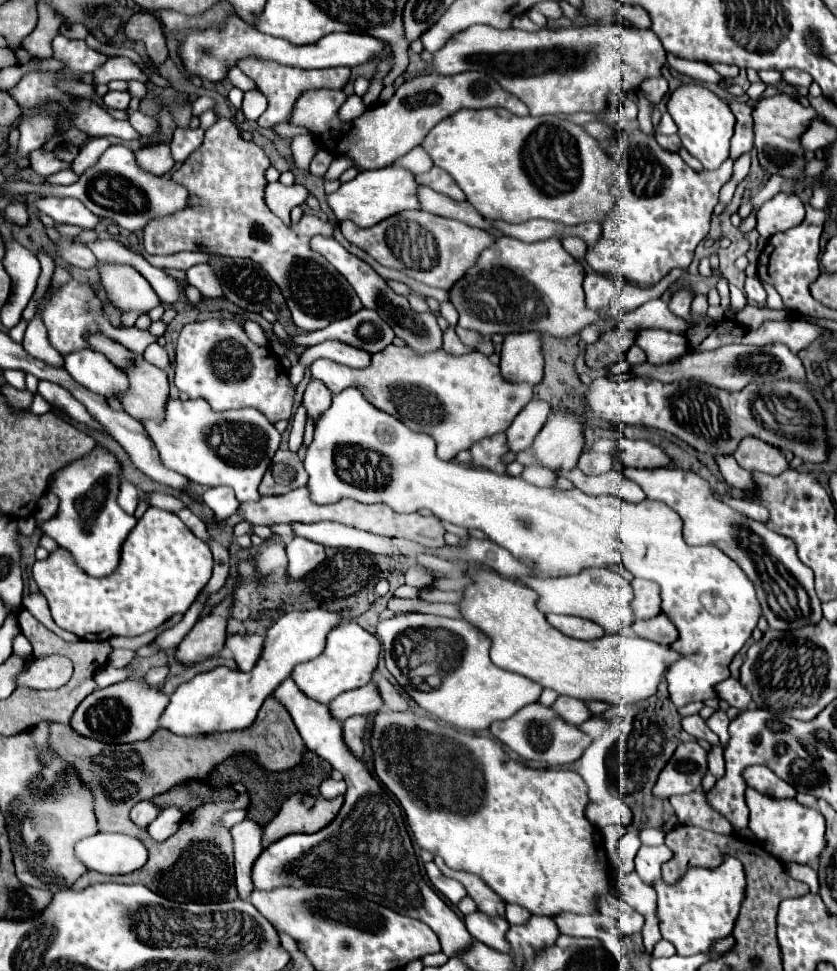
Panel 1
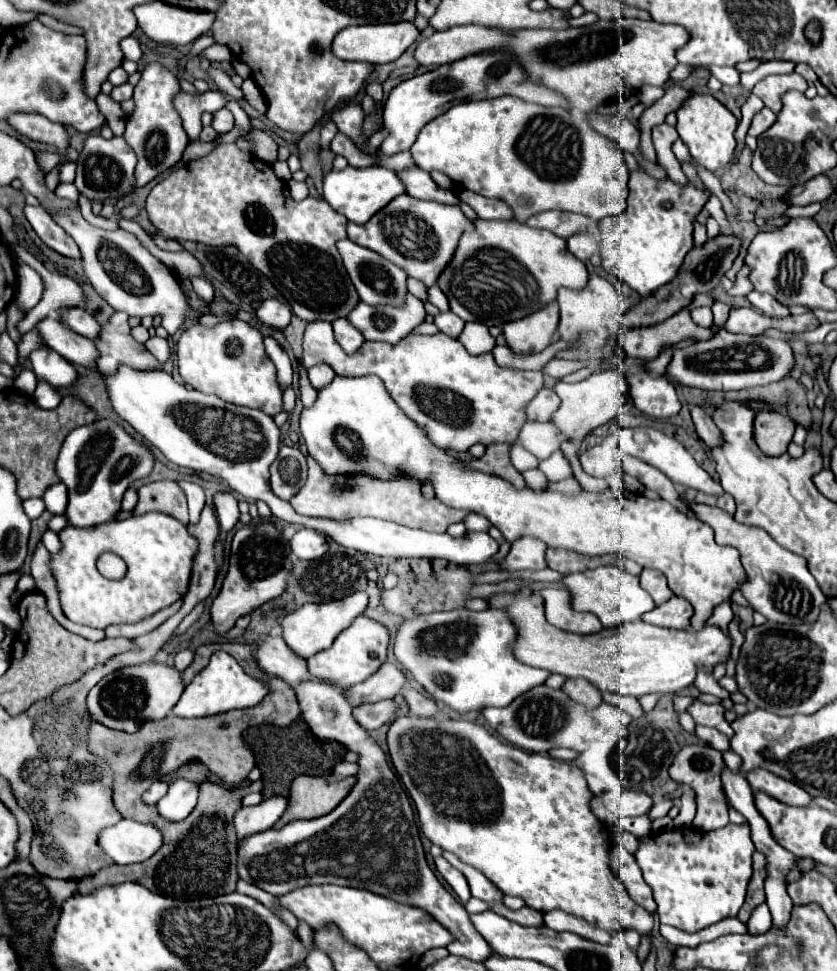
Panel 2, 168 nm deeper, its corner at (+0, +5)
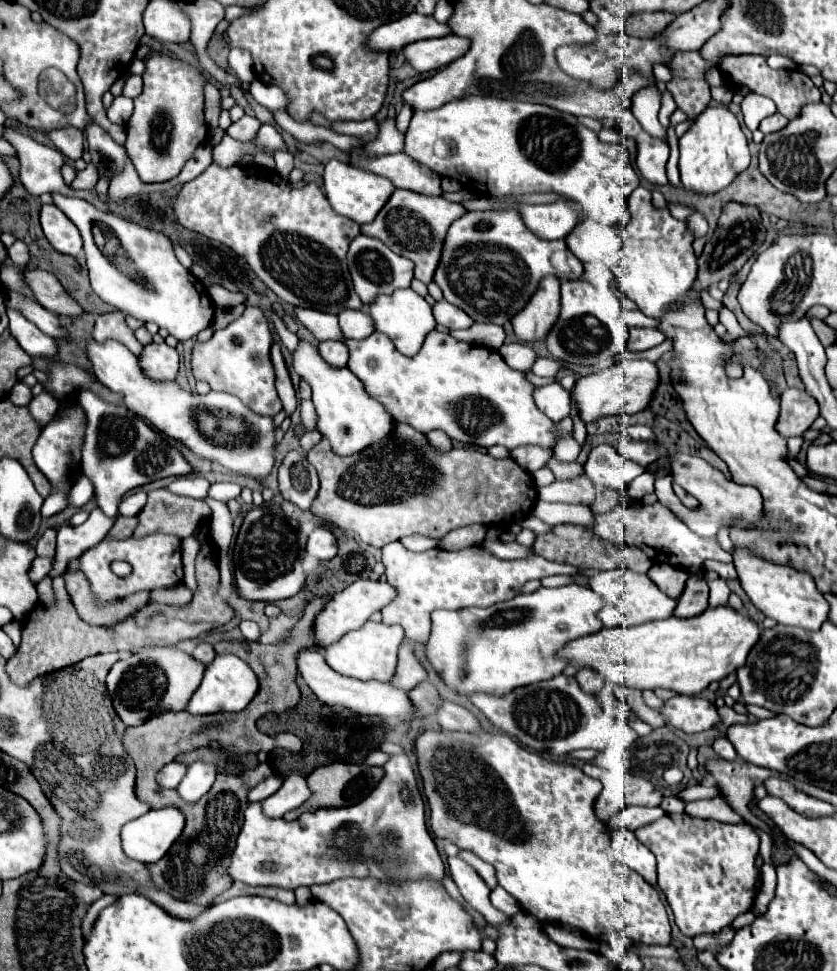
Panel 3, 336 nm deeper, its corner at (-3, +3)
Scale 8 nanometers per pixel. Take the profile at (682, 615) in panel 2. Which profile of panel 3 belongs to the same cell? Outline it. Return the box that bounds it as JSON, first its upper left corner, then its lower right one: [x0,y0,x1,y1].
[673,577,709,617]

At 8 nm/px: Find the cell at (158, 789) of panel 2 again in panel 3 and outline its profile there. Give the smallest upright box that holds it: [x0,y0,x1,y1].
[157,761,187,789]

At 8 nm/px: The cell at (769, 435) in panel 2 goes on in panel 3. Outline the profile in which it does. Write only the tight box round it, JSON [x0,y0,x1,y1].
[775,387,819,437]

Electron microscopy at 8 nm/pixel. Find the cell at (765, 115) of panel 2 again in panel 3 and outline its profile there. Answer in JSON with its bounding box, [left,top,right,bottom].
[759,113,789,133]

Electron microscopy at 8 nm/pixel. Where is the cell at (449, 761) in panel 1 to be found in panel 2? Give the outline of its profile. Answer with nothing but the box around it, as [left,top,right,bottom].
[388,715,654,935]

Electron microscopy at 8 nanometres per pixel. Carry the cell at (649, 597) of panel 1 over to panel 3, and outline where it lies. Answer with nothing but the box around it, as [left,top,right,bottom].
[647,563,687,597]

